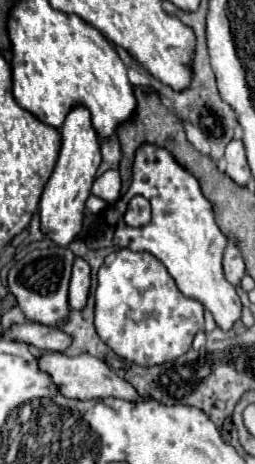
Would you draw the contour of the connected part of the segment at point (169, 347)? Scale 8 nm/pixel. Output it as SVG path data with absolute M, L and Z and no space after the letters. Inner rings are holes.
M129 248L115 250L109 254L99 268L99 288L95 292L95 326L101 340L117 352L117 356L131 360L141 366L155 366L183 356L191 344L193 336L203 330L203 304L199 300L187 298L179 292L175 280L169 276L167 268L149 252L133 252Z

